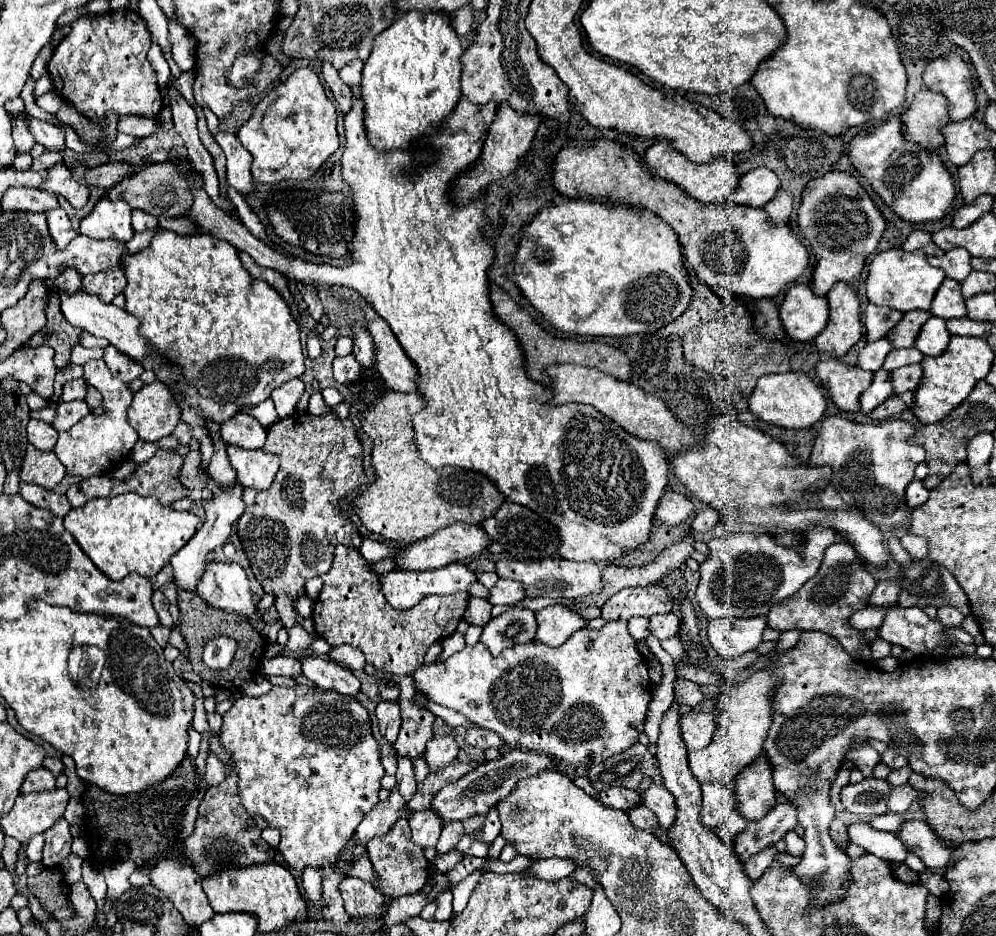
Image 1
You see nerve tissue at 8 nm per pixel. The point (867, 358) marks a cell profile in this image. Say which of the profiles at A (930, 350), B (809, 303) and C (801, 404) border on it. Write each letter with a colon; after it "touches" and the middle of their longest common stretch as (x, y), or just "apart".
A: apart
B: apart
C: apart

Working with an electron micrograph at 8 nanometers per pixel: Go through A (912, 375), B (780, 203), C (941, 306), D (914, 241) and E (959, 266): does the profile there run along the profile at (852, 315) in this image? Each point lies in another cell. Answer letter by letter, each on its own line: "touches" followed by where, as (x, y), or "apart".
A: apart
B: apart
C: apart
D: apart
E: apart

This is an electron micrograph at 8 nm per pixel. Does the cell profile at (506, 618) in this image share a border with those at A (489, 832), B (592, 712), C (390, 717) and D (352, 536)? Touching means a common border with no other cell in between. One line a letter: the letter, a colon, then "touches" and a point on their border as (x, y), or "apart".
A: apart
B: touches (504, 650)
C: apart
D: apart

